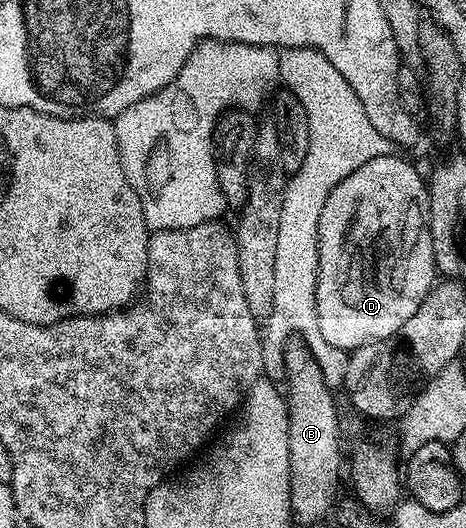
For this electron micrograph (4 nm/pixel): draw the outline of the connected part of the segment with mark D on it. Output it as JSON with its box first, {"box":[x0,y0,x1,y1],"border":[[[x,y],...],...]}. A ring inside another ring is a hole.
{"box":[316,153,437,351],"border":[[[394,153],[379,155],[350,172],[325,200],[319,228],[316,308],[321,334],[331,346],[352,351],[366,342],[393,336],[429,296],[437,281],[433,240],[429,233],[428,183],[403,158]]]}

